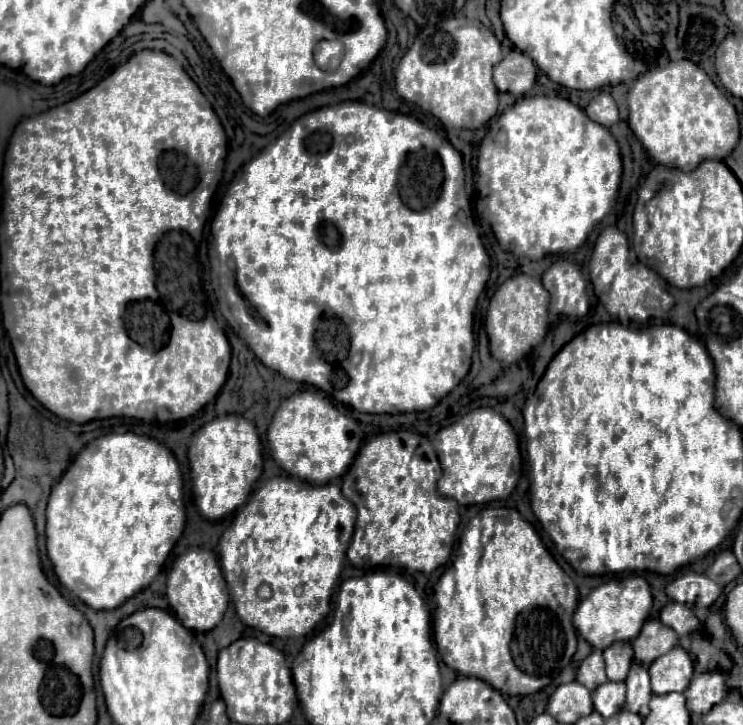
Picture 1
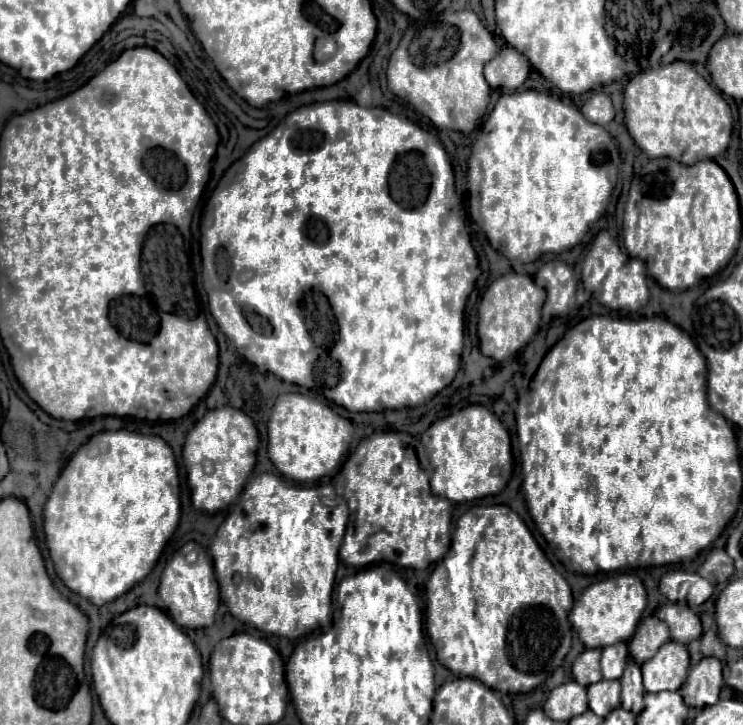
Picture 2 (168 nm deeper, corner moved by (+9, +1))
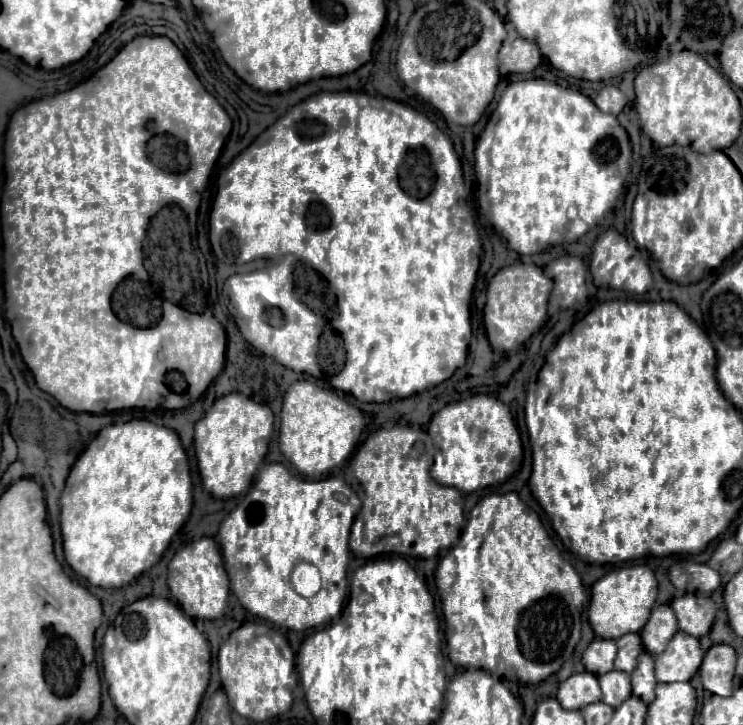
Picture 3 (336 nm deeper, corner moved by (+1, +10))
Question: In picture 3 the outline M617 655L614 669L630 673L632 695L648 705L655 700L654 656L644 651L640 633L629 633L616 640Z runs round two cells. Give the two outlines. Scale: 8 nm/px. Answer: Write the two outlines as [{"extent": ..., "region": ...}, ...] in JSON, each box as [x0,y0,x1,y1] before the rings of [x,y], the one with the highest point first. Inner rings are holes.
[{"extent":[614,633,644,673],"region":[[[629,633],[616,640],[617,655],[614,660],[614,669],[633,673],[636,668],[636,659],[644,652],[640,633]]]},{"extent":[630,652,658,705],"region":[[[642,652],[636,659],[636,668],[630,673],[632,695],[643,700],[648,705],[655,700],[655,687],[658,683],[655,677],[654,656],[649,652]]]}]

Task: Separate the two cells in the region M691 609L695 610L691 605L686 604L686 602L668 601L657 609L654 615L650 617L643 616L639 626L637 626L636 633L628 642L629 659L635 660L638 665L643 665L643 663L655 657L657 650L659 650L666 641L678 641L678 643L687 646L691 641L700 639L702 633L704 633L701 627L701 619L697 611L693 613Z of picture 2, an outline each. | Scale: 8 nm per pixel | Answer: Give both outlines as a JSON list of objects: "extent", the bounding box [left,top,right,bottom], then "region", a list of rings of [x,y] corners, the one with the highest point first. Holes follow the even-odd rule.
[{"extent":[655,602,702,646],"region":[[[666,602],[657,609],[655,616],[669,627],[672,641],[678,641],[687,646],[691,641],[702,637],[701,619],[697,611],[686,602]]]},{"extent":[628,615,671,665],"region":[[[655,615],[643,616],[636,633],[628,642],[629,659],[643,665],[655,657],[657,650],[669,640],[671,640],[669,627],[664,621]]]}]

